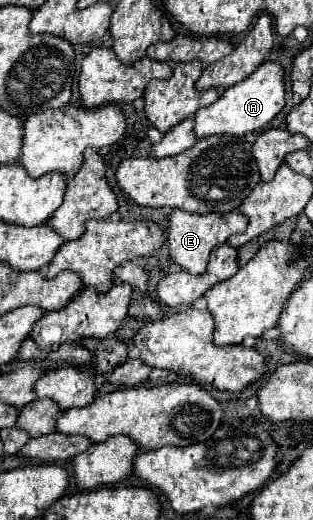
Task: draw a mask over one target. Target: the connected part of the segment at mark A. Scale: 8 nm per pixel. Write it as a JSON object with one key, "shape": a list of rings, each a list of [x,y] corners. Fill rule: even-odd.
{"shape":[[[264,61],[250,77],[242,83],[236,83],[222,91],[220,99],[210,107],[204,107],[196,113],[194,131],[198,137],[208,135],[246,135],[264,129],[286,105],[286,89],[284,89],[284,69],[280,63]]]}

